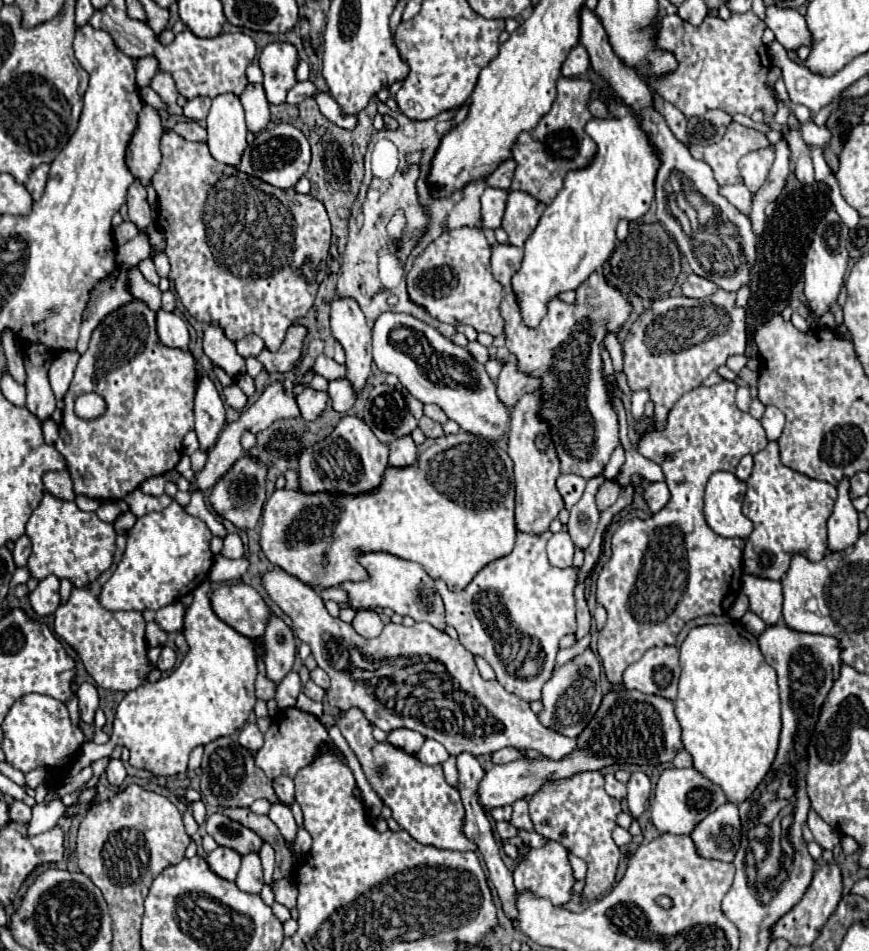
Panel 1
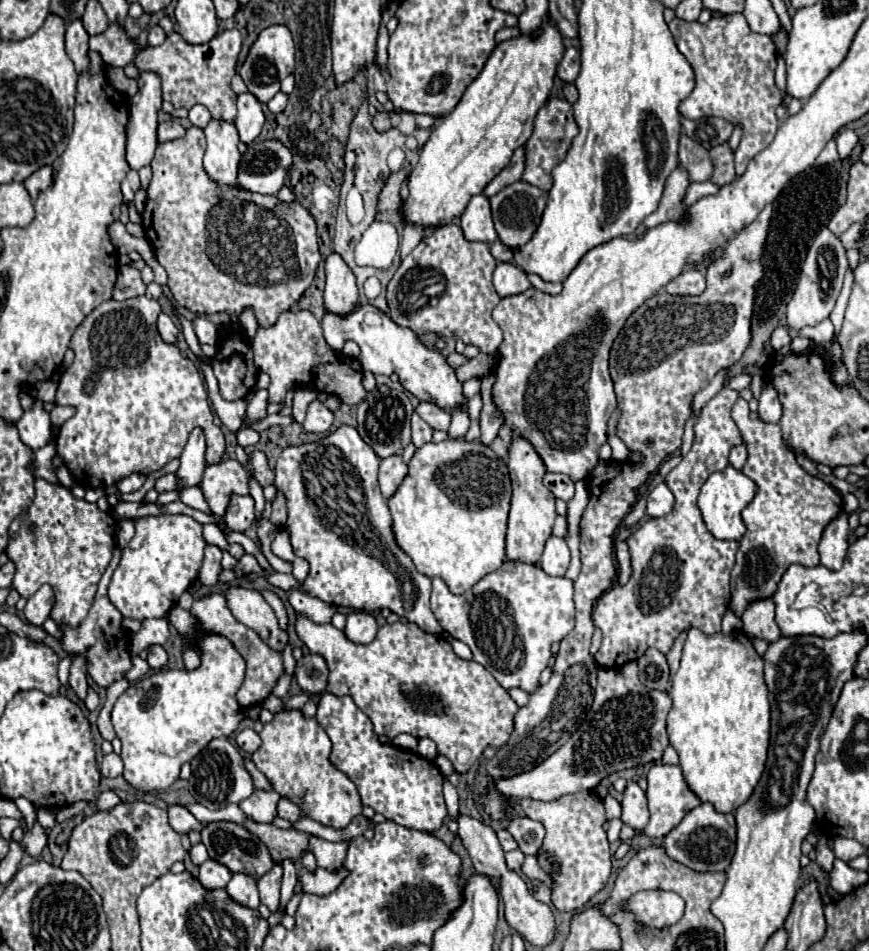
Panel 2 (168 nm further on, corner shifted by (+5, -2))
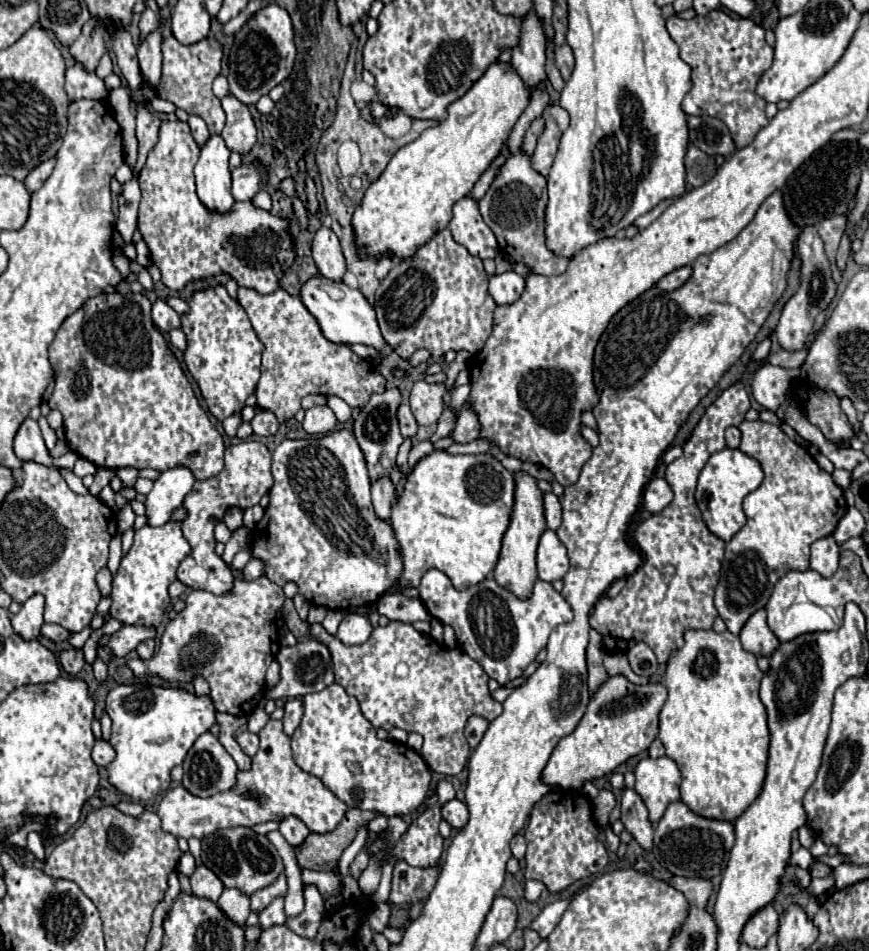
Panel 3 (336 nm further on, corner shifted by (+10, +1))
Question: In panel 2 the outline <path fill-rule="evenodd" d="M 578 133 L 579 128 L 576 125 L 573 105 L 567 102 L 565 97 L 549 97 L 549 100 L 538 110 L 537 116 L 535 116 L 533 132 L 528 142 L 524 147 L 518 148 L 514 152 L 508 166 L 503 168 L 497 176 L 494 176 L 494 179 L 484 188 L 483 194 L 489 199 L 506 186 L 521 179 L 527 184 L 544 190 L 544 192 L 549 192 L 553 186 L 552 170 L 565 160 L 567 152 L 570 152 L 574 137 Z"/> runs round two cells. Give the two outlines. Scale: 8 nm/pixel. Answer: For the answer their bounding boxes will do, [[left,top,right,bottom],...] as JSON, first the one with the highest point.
[[522,97,579,192],[483,148,525,198]]

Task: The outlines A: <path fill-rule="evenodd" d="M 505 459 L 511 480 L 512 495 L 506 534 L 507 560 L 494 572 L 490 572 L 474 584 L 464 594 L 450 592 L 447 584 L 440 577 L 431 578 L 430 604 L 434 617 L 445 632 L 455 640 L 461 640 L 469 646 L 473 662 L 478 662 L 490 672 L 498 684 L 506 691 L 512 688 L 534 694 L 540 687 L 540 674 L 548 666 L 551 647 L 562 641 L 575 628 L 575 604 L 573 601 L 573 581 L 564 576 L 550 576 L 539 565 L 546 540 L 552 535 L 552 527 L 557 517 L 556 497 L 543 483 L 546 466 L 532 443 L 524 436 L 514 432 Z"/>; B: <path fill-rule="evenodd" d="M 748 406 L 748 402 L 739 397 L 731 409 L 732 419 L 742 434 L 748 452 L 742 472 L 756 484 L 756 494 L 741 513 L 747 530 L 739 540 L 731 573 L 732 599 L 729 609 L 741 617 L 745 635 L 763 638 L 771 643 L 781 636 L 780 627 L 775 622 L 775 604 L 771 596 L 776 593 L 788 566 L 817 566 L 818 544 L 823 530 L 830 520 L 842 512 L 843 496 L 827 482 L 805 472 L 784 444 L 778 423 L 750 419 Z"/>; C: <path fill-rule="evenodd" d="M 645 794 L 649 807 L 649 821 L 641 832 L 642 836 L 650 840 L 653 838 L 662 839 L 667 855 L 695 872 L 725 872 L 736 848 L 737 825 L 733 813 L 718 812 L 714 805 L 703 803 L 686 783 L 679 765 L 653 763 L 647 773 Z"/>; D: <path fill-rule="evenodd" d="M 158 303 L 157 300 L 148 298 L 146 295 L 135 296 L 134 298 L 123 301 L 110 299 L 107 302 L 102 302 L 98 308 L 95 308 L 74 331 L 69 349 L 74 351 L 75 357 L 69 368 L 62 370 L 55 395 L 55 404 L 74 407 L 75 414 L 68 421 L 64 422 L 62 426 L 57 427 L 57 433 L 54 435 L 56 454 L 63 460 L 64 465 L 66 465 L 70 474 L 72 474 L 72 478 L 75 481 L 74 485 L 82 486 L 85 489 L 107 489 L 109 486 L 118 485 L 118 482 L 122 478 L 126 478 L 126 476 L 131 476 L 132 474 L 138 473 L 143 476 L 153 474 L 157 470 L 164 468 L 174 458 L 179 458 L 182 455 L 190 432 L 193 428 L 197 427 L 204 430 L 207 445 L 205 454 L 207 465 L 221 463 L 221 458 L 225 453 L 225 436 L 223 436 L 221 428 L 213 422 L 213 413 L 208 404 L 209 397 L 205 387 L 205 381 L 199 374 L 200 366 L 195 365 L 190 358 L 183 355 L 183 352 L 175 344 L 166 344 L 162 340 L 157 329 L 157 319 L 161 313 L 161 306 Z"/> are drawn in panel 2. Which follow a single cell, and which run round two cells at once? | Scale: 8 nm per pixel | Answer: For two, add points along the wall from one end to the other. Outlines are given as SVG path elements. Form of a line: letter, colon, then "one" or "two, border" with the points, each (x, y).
A: two, border (507, 559), (521, 559), (529, 563), (538, 564)
B: two, border (770, 597), (753, 599), (744, 608), (741, 616)
C: two, border (703, 803), (691, 809), (662, 839)
D: one

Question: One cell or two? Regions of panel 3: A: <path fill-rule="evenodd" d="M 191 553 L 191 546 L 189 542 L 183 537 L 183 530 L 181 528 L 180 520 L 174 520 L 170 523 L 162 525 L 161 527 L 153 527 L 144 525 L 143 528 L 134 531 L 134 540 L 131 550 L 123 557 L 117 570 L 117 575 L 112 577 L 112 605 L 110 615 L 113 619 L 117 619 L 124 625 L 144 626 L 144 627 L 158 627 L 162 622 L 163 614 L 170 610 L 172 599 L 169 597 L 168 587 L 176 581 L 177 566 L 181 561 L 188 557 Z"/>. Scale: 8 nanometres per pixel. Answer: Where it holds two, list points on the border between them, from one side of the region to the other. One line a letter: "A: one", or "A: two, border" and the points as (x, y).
A: one

